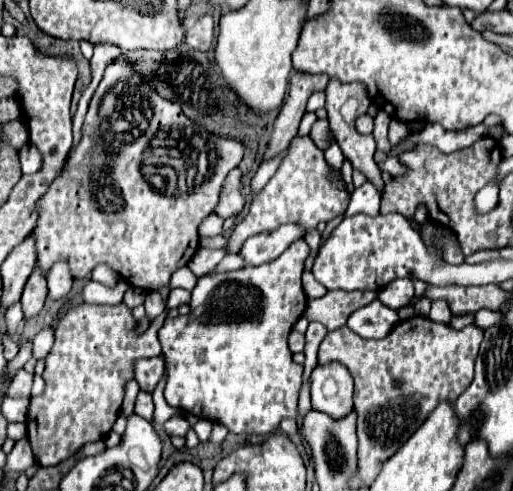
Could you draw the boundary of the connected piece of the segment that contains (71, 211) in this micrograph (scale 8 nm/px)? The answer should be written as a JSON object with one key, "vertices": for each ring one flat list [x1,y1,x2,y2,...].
{"vertices":[[103,80,89,104,89,112,85,118,85,126,83,126,83,138,81,144,77,146,75,152,71,152,63,172,59,174,59,178,55,180,55,184,49,186,47,194,39,200,39,220,35,226,35,242,37,242,37,266,43,270,43,274,49,272,49,268,57,262,57,260,67,260,71,274,75,278,83,278,87,276,97,264,107,264,111,266,115,272,121,274,121,278,125,278,131,286,141,286,141,290,145,292,159,292,161,288,169,286,169,278,177,268,187,266,187,262,191,260,191,256,197,252,199,248,199,224,215,212,215,204,219,202,219,194,223,188,223,180,225,176,239,166,241,158,243,158,243,146,237,140,225,140,219,136,209,136,209,140,213,142,213,150,215,150,215,172,213,176,209,176,195,192,191,194,181,194,177,198,173,196,165,196,155,192,143,178,141,174,141,156,145,152,145,148,149,148,151,138,159,132,159,128,193,128,193,122,183,114,183,110,179,108,179,104,173,104,171,100,161,98,157,92,147,92,149,94,149,102,153,104,153,118,149,124,149,134,141,134,137,140,133,140,131,144,123,144,117,152,117,156,107,156,105,166,111,172,111,182,119,188,125,206,119,212,103,212,99,208,96,201,95,189,101,182,101,173,104,172,104,152,110,151,110,148,104,147,104,137,100,129,102,118,99,116,99,106,101,100,105,96,105,88,103,88]]}

